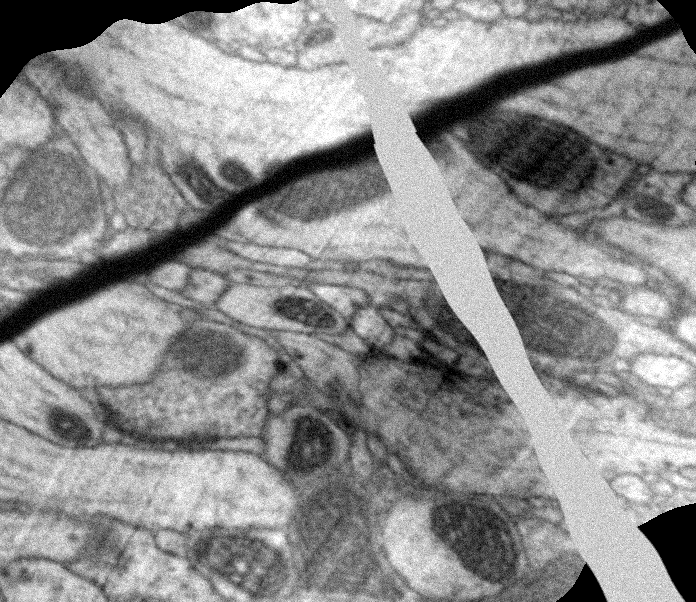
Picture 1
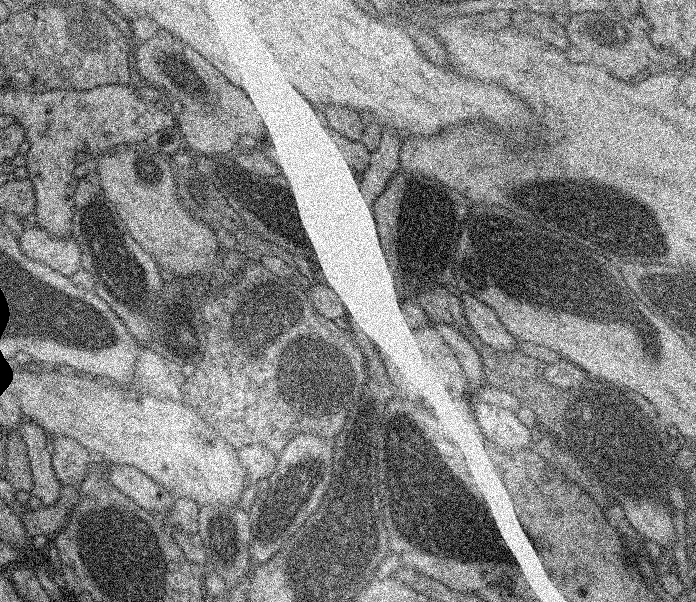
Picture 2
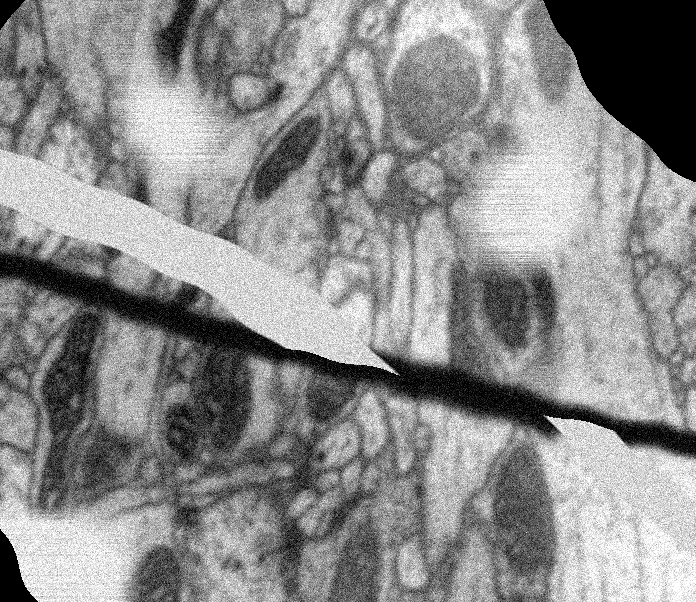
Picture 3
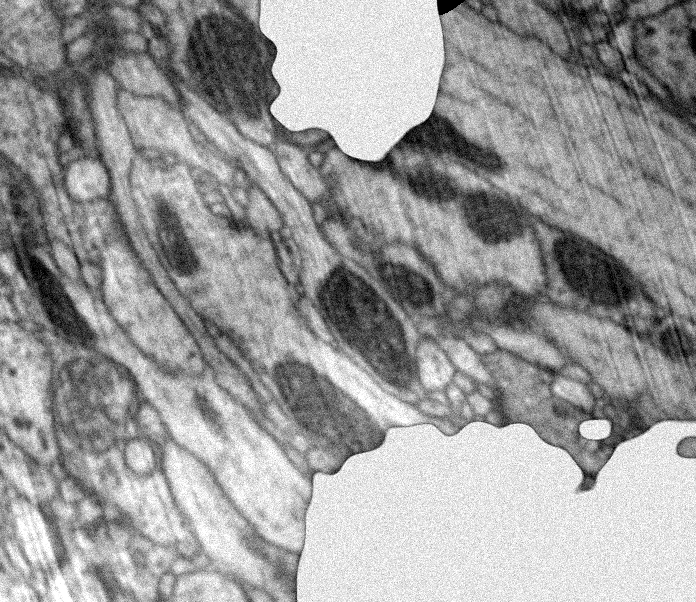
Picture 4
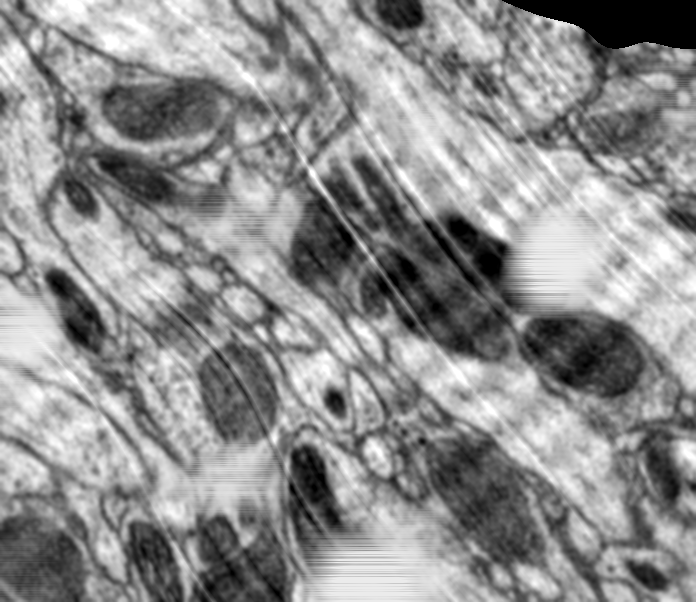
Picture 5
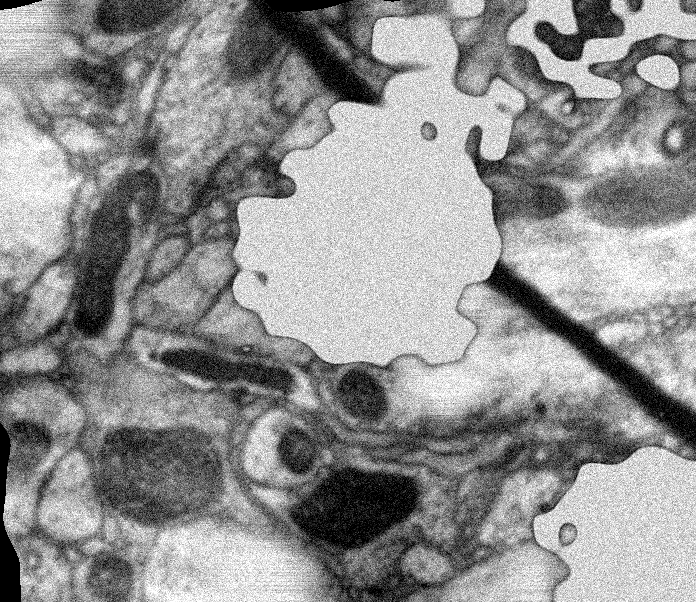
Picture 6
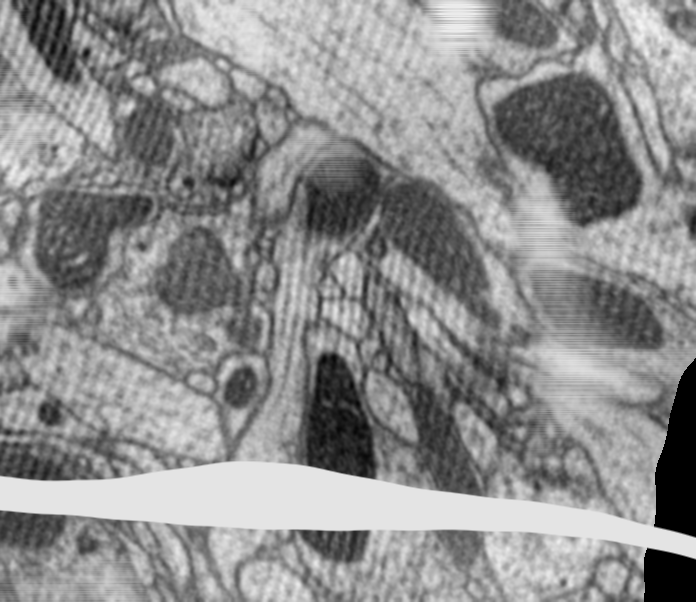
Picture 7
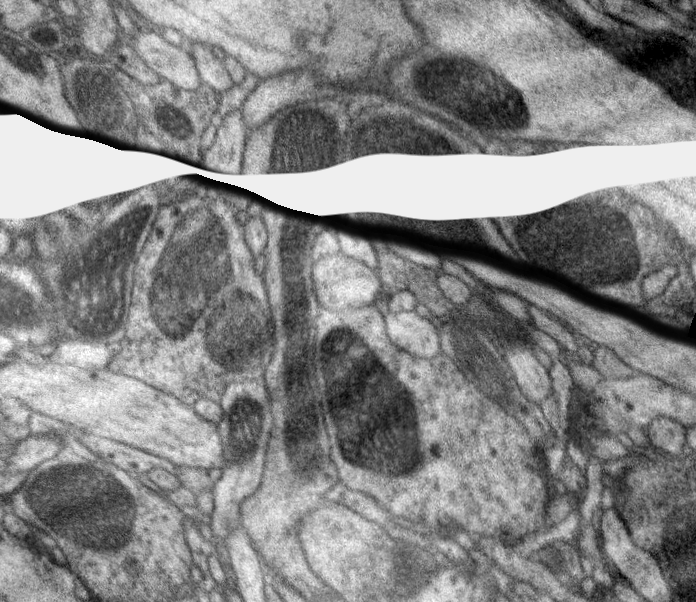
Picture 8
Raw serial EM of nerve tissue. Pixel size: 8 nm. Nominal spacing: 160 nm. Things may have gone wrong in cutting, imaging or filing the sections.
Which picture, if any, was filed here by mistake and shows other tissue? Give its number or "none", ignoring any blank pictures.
6

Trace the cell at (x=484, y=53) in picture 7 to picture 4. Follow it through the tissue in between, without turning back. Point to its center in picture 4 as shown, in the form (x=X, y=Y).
(x=517, y=9)

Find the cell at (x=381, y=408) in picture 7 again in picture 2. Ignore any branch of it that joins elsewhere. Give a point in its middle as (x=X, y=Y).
(x=502, y=427)

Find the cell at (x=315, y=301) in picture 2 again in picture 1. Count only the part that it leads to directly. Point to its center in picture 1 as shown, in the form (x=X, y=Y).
(x=167, y=273)

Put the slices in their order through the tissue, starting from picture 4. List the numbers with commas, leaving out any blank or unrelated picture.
4, 3, 1, 5, 2, 8, 7

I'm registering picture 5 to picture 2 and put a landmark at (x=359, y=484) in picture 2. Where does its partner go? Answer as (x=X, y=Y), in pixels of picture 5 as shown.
(x=270, y=518)

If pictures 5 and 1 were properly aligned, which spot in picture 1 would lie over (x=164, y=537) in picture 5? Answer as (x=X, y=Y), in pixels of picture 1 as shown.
(x=230, y=523)

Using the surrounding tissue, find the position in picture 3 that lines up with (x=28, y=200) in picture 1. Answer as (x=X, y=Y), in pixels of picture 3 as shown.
(x=421, y=57)

